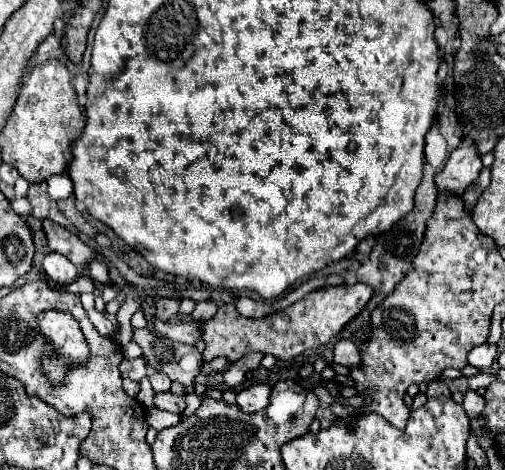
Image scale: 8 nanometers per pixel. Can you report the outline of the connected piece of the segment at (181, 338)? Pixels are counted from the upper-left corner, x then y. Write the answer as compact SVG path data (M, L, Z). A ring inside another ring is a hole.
M153 317L153 325L161 335L165 335L177 343L183 343L183 345L195 345L201 339L201 329L197 323L173 323L173 325L169 325L169 323L163 323L161 319Z

